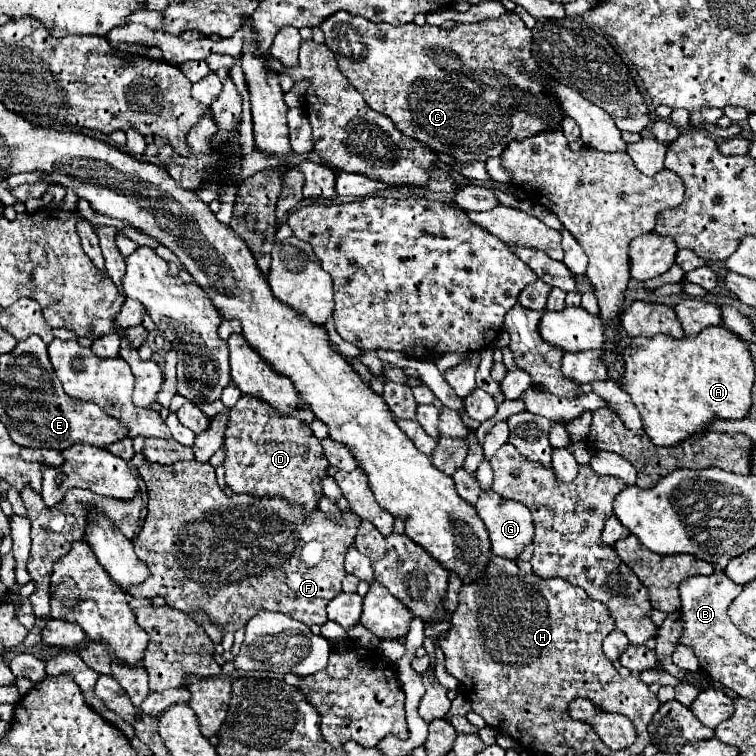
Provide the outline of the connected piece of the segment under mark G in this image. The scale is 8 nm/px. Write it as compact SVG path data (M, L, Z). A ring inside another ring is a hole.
M488 489L478 497L478 501L474 503L474 509L480 515L480 519L484 521L484 527L488 531L488 535L490 535L490 545L492 545L494 555L506 557L506 559L518 559L522 549L528 543L532 543L532 535L534 535L532 515L522 503L512 501L512 499L504 499L496 491Z

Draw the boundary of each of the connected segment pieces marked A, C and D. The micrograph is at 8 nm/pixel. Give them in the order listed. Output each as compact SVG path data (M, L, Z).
M716 325L716 327L706 327L702 333L694 335L694 337L684 337L684 339L670 339L666 335L654 335L650 339L646 337L634 337L630 345L624 347L622 351L622 357L626 361L626 373L622 375L622 379L618 381L618 385L632 397L632 403L638 407L640 415L642 415L642 423L644 423L644 431L646 435L652 439L654 445L658 447L672 447L672 445L678 445L680 441L688 439L688 437L694 437L694 435L702 435L706 431L706 427L714 421L714 419L744 419L748 417L748 411L752 407L752 397L750 397L750 391L752 391L752 385L754 385L754 363L750 359L750 351L748 351L748 345L738 339L734 333L726 331L724 327Z
M338 11L332 17L328 17L326 21L322 21L320 29L326 35L326 45L332 53L336 53L336 61L340 71L346 75L346 79L362 93L364 101L368 103L368 107L372 107L374 111L386 115L388 119L392 119L394 127L398 127L398 131L402 131L402 135L422 141L424 145L428 145L432 151L438 153L446 153L450 157L454 157L458 163L470 163L470 161L486 161L494 155L502 155L502 151L508 147L508 143L512 141L522 141L530 135L538 135L544 131L560 131L562 129L562 119L566 117L564 111L560 109L556 97L552 95L552 91L548 91L538 79L532 79L532 73L544 73L538 63L534 61L532 53L530 53L530 45L532 45L532 33L530 29L522 23L522 19L516 13L504 13L498 19L486 19L480 23L458 23L452 29L440 29L434 25L424 25L418 27L414 23L406 23L406 25L378 25L378 23L370 23L368 19L360 17L360 15L350 15L346 11Z
M242 395L240 401L230 409L230 419L226 425L226 485L234 493L248 493L254 497L284 497L290 503L306 507L306 511L318 509L318 499L322 497L320 483L328 475L330 465L322 455L320 441L314 439L310 431L312 421L314 415L310 415L308 407L300 407L294 411L294 415L284 417L278 415L278 411L272 411L272 407L266 407L266 403L258 403L258 399L250 399L250 395Z

